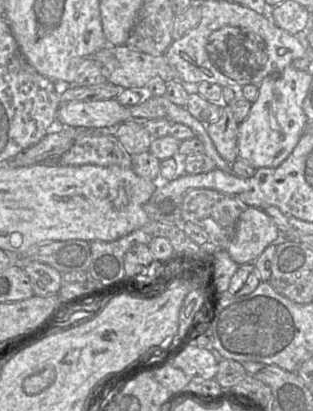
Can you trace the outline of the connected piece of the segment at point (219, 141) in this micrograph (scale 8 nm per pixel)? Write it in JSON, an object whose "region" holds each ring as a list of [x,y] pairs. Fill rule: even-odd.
{"region":[[[223,104],[220,118],[206,125],[206,131],[219,155],[232,164],[238,159],[237,130],[233,104]]]}

